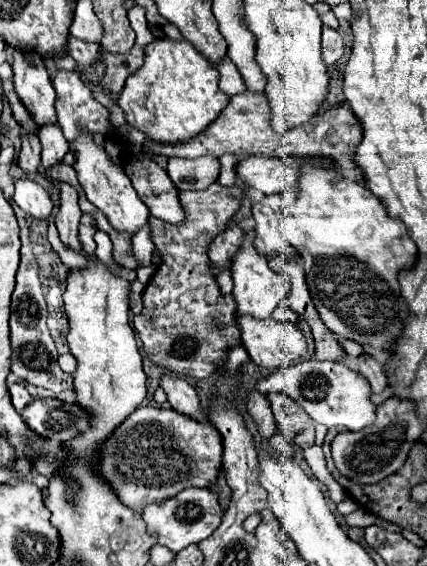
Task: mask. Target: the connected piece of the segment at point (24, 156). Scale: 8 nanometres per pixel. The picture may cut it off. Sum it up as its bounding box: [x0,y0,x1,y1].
[18,131,42,173]

